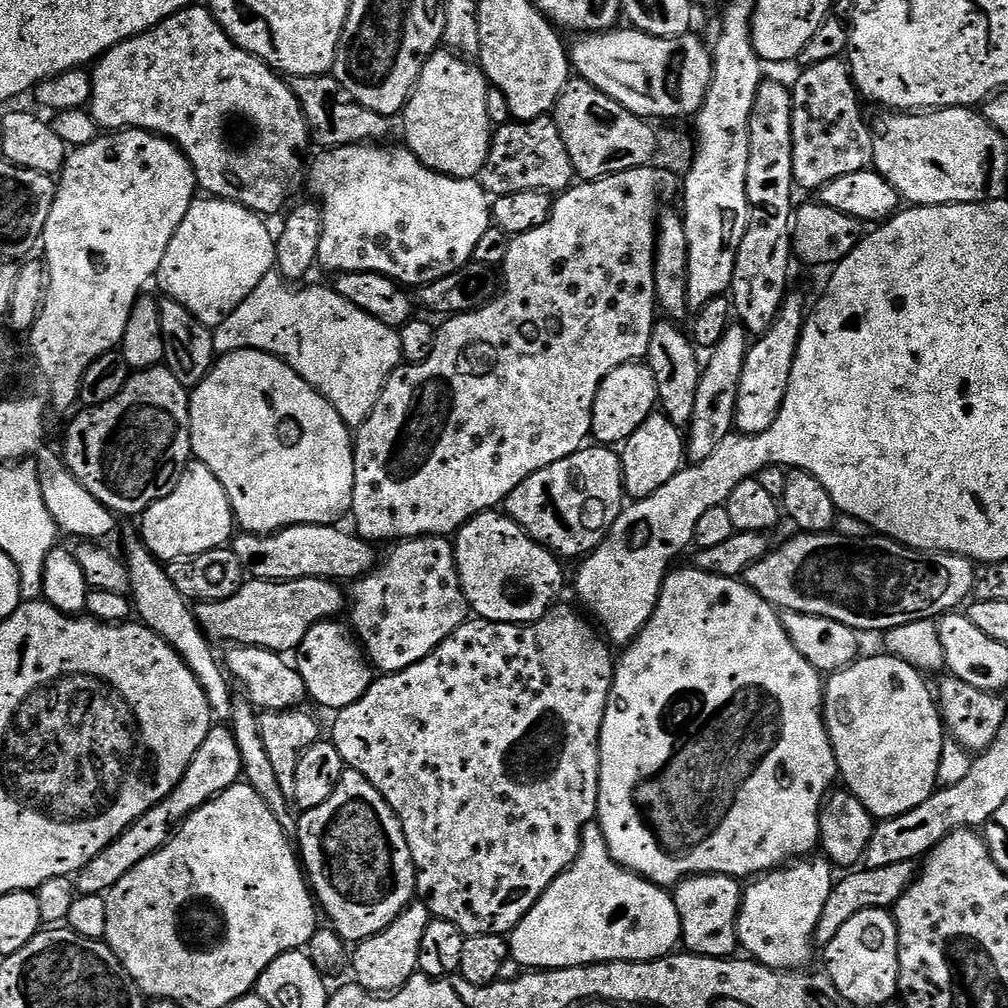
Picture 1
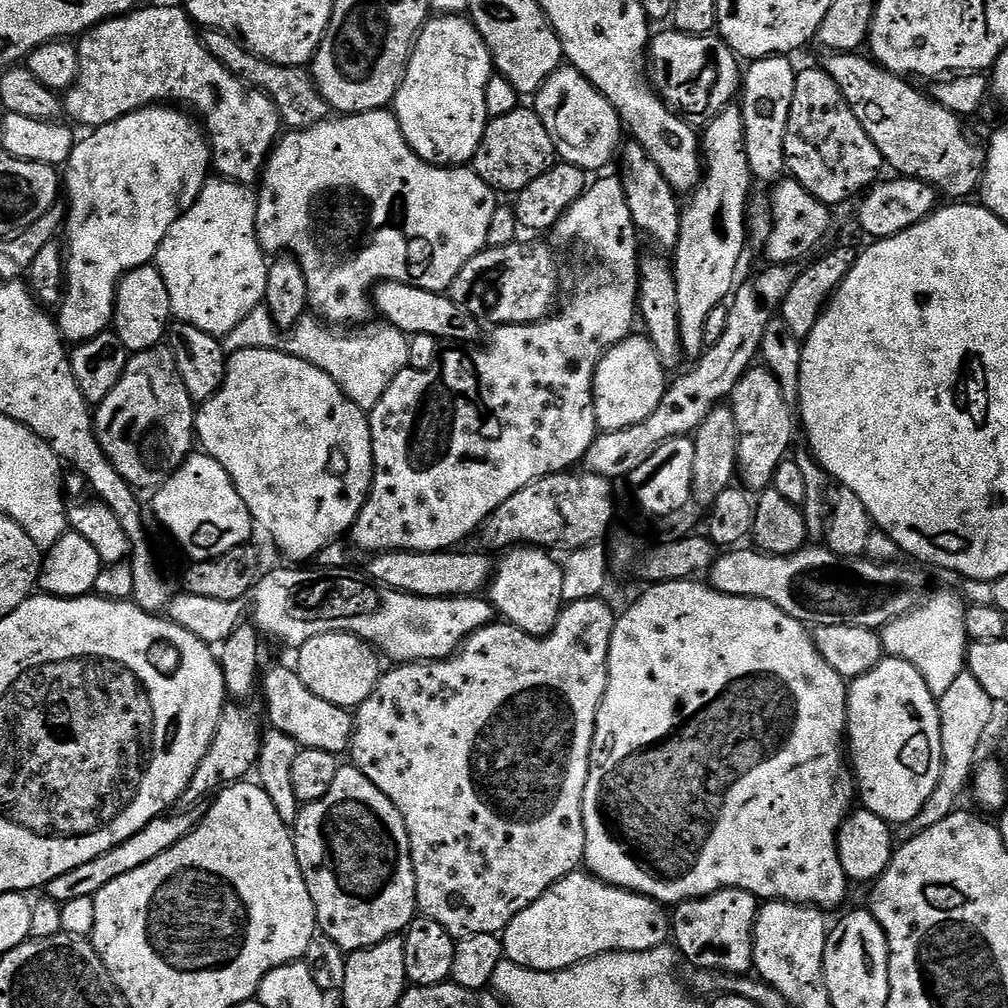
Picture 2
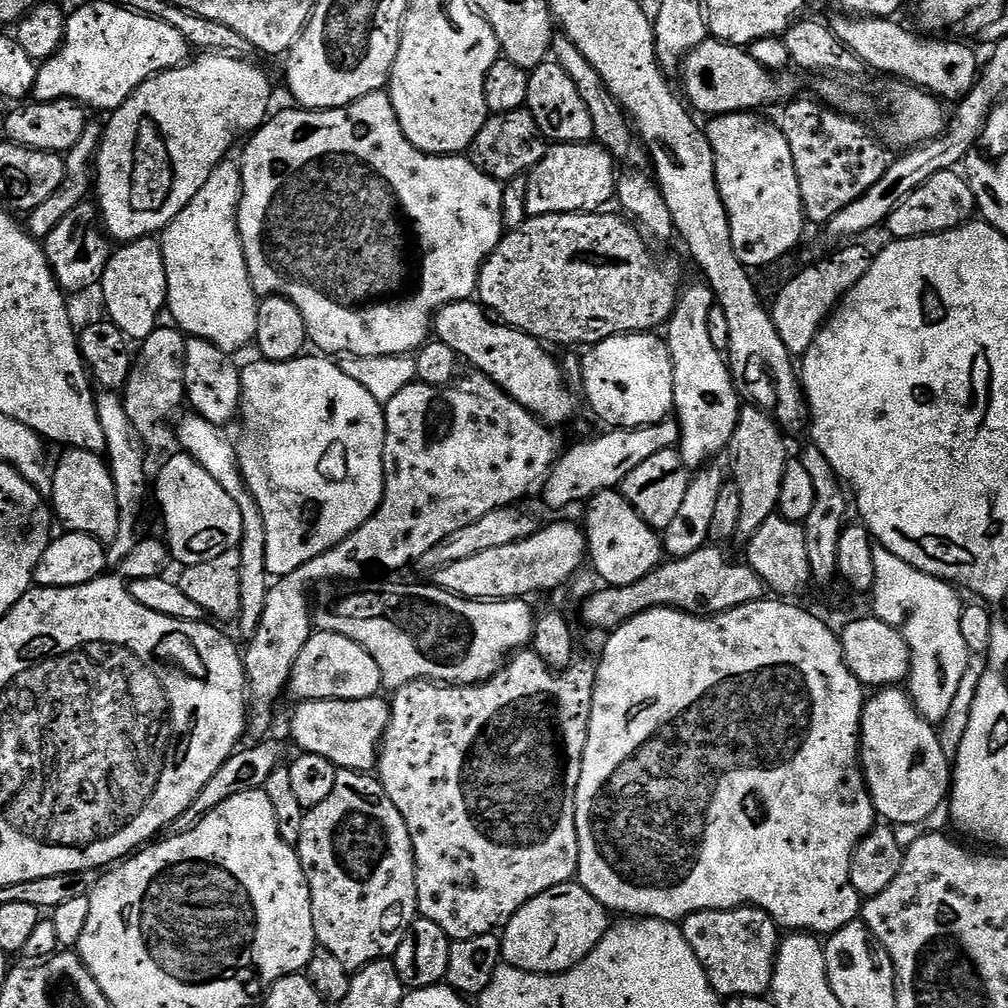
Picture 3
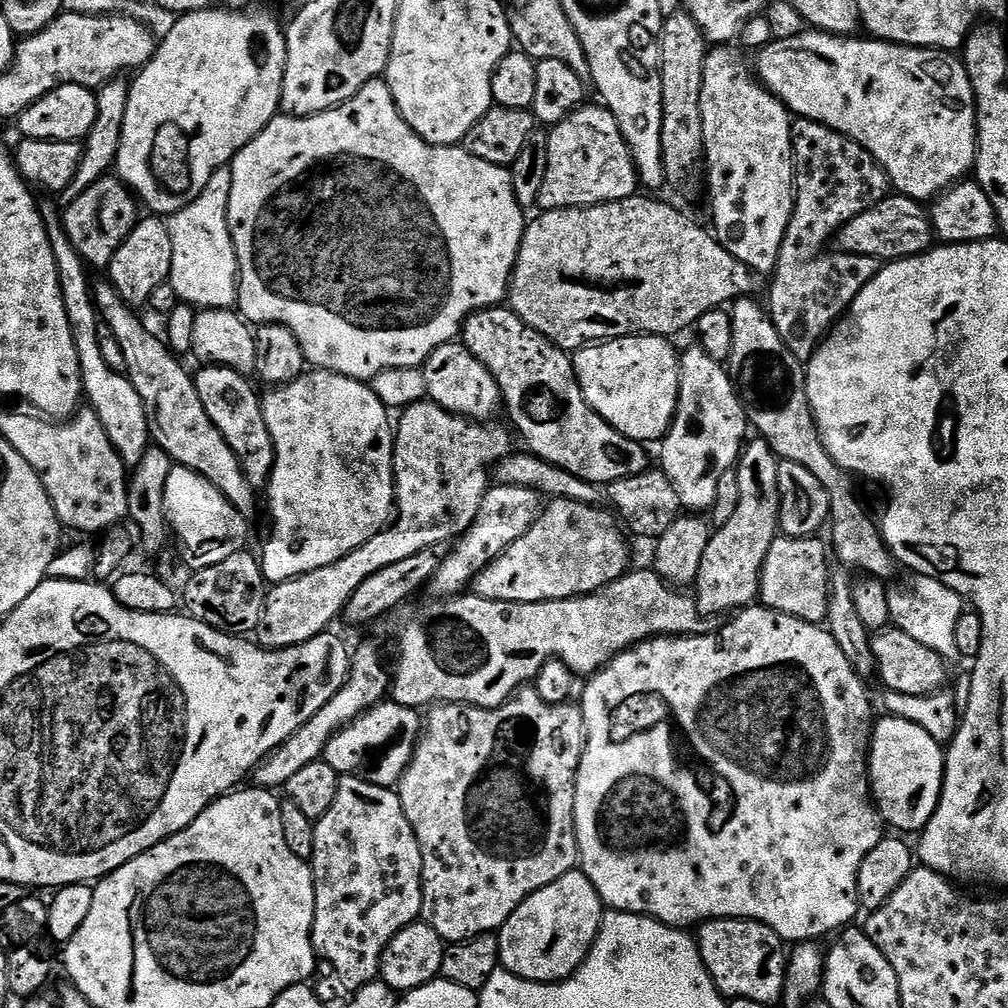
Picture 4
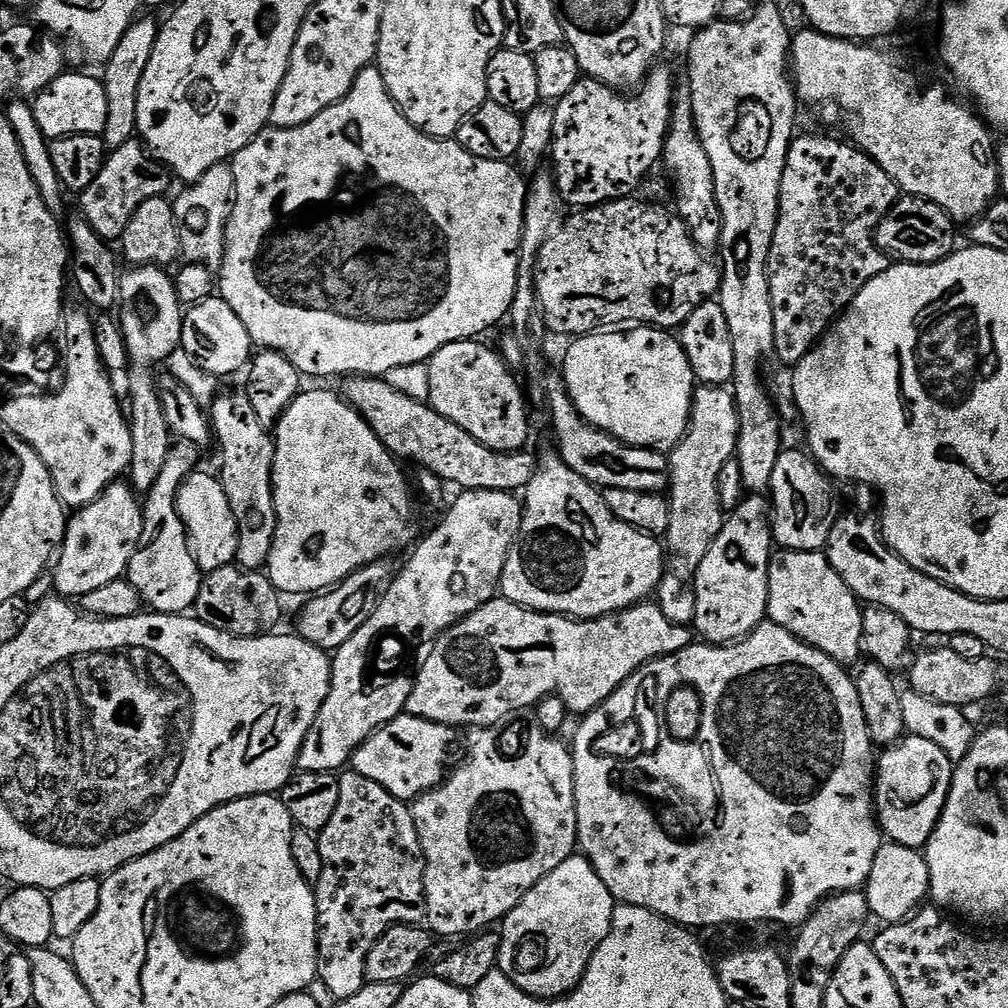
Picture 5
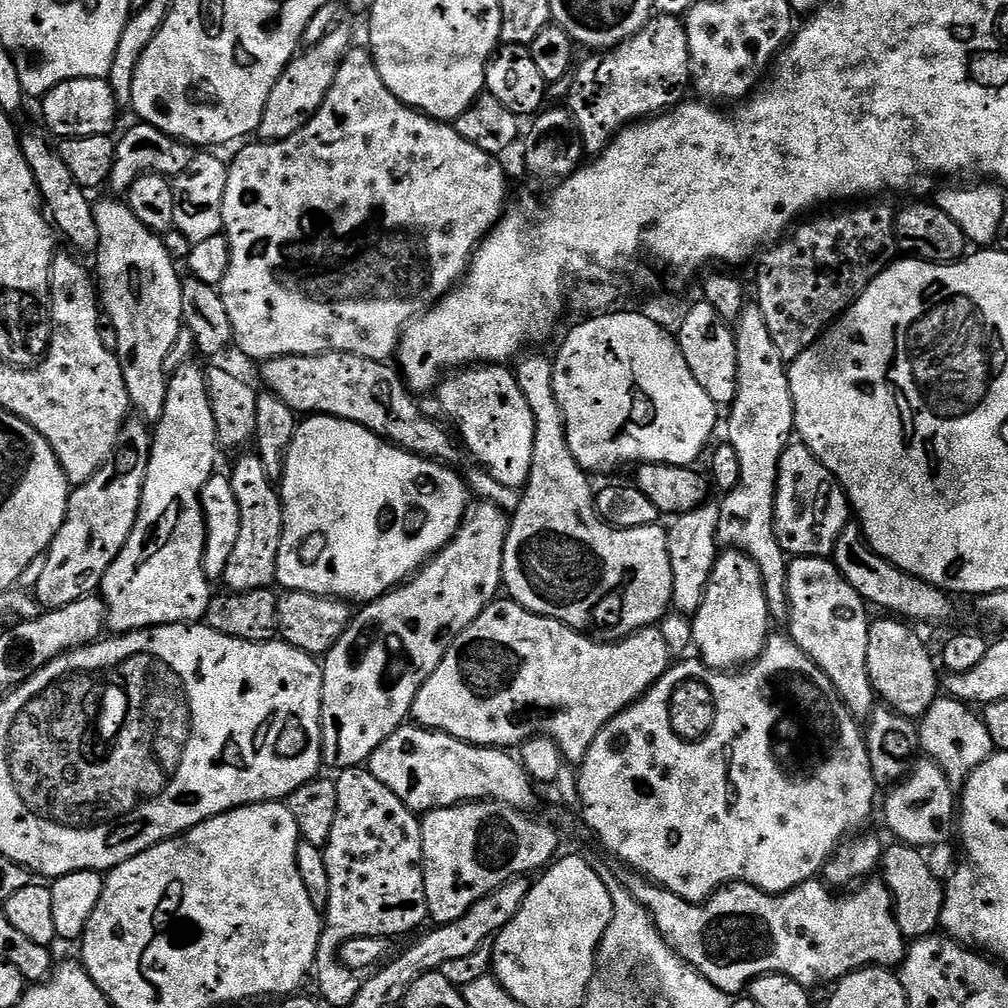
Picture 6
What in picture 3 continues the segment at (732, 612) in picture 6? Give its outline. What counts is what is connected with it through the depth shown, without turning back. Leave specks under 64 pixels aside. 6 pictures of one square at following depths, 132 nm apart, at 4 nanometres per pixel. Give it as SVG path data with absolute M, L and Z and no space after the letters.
M741 407L740 417L732 435L732 472L742 494L742 518L738 522L741 537L753 536L766 522L766 518L777 515L782 494L782 478L790 459L788 448L784 445L785 433L779 424L766 415L761 408Z

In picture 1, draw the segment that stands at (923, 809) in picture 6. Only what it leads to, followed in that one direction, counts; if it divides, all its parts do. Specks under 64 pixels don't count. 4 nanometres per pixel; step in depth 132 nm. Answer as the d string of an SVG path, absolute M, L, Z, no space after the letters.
M887 654L866 656L857 659L856 663L848 668L843 668L840 672L833 672L827 677L824 686L824 725L836 755L839 779L841 781L845 780L848 783L845 784L847 791L854 793L862 802L862 806L866 806L866 810L871 812L873 817L887 818L889 816L897 816L898 814L906 814L910 810L914 810L914 806L922 806L922 802L926 802L926 798L930 798L932 793L936 791L938 787L936 782L938 762L940 761L942 746L946 739L946 729L944 721L940 718L940 710L937 701L934 699L933 689L932 692L928 689L928 684L923 680L925 677L919 668L915 668L912 664L908 664L896 656Z

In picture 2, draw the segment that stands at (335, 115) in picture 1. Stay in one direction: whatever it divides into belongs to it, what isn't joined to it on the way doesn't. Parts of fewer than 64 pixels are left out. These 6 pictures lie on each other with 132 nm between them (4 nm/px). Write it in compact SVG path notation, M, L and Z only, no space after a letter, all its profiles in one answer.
M217 28L207 29L202 39L205 46L230 70L234 75L240 77L240 81L249 88L265 92L274 102L274 106L280 115L280 123L288 130L306 130L315 124L321 124L329 119L330 109L326 98L322 96L312 78L312 73L307 67L295 68L294 66L282 66L254 54L244 47L239 40L234 39L230 34L220 32Z

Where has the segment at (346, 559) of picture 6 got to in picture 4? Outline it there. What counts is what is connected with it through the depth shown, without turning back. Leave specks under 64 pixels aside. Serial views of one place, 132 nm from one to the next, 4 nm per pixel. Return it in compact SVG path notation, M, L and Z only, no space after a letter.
M319 370L305 371L303 376L297 380L290 381L289 384L281 384L265 391L262 396L264 405L264 417L266 426L270 430L270 438L274 442L276 457L272 467L272 477L268 479L266 493L268 492L268 512L272 515L272 537L264 544L264 556L259 557L260 566L264 570L265 581L269 585L275 586L294 579L295 576L310 574L310 570L318 570L322 566L330 566L338 562L338 558L346 558L362 542L370 542L374 534L378 534L384 528L388 527L393 515L396 502L396 475L392 469L392 455L396 438L394 435L394 424L388 416L390 410L374 394L374 390L365 381L355 380L349 376L343 376L337 372L321 372Z

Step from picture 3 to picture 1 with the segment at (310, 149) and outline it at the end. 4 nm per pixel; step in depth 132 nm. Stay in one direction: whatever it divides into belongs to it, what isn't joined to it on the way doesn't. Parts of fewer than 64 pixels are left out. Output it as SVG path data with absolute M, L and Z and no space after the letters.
M369 142L366 144L351 144L341 148L330 148L321 151L319 153L320 157L313 164L311 161L310 167L306 172L306 180L308 176L308 188L317 196L315 199L318 201L318 207L322 212L322 230L320 231L320 241L318 242L319 267L321 269L324 267L326 271L332 272L331 274L339 274L341 272L377 272L404 286L409 286L408 284L412 284L411 286L429 284L446 274L458 271L471 261L474 254L474 246L478 246L482 234L486 234L486 230L493 227L492 206L488 193L480 185L479 179L463 180L462 178L454 178L453 176L430 170L406 146L399 146L400 148L384 147L388 146L380 142Z

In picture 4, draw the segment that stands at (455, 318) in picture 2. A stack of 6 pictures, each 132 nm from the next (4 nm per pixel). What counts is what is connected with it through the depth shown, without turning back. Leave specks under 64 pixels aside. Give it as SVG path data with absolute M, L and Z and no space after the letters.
M507 306L484 308L468 317L462 329L462 343L494 374L500 387L503 407L508 408L511 427L525 440L527 451L532 455L582 478L597 486L607 486L622 478L649 471L648 452L639 440L631 440L610 426L585 401L582 386L576 377L573 357L564 349L550 342L538 330L526 326Z

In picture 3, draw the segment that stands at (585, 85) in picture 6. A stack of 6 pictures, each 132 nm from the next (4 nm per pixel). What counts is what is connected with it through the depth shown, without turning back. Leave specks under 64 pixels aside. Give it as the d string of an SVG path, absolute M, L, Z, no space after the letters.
M553 143L545 151L542 162L538 162L527 177L528 190L526 208L529 216L562 214L563 212L599 212L613 203L618 179L618 162L601 144L557 144Z

